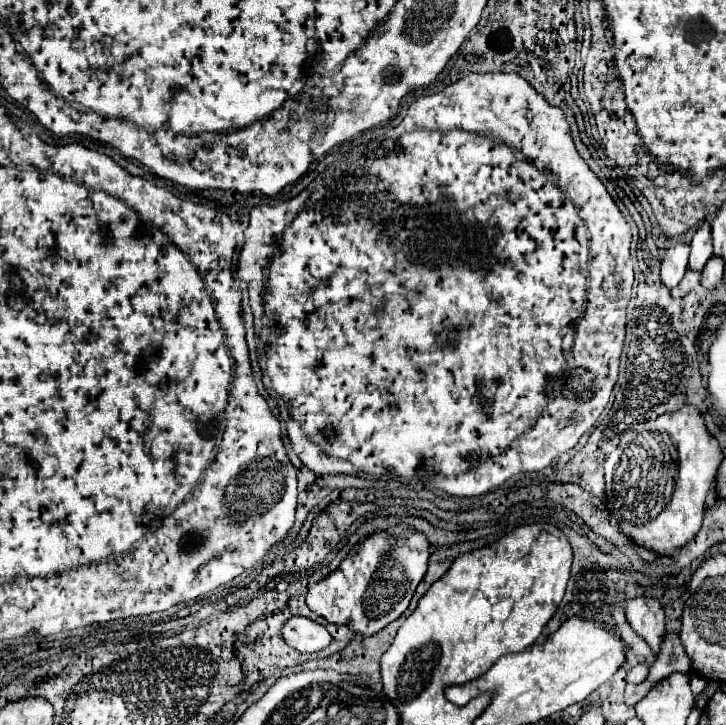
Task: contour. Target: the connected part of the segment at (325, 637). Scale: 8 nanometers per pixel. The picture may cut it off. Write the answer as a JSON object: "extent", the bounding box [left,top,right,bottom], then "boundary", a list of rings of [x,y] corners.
{"extent":[280,616,332,652],"boundary":[[[304,616],[288,618],[282,624],[280,632],[286,644],[296,648],[298,652],[318,652],[332,642],[332,636],[320,622],[314,622]]]}

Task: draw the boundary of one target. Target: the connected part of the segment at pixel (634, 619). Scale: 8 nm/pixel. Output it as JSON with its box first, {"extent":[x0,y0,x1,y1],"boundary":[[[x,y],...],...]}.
{"extent":[626,596,666,652],"boundary":[[[638,596],[626,600],[626,620],[654,652],[660,650],[666,632],[666,616],[658,598]]]}

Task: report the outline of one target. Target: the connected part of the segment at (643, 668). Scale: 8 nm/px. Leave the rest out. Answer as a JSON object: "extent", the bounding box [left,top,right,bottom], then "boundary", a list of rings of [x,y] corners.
{"extent":[626,664,650,684],"boundary":[[[636,664],[636,666],[632,666],[628,670],[628,678],[626,680],[630,684],[640,684],[640,682],[644,682],[648,678],[648,672],[650,672],[650,668],[646,664]]]}

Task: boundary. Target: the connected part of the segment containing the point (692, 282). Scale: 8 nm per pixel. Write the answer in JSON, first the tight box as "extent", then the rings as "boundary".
{"extent":[672,270,700,298],"boundary":[[[686,270],[686,274],[684,274],[684,278],[680,280],[680,284],[672,290],[672,296],[676,298],[676,294],[678,294],[678,298],[682,298],[682,296],[686,296],[694,286],[698,286],[698,282],[700,282],[700,272],[696,272],[696,270]]]}

